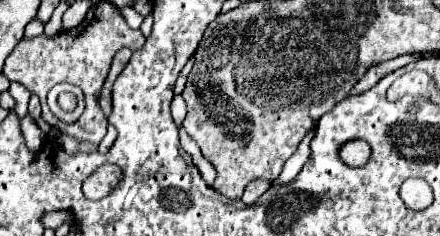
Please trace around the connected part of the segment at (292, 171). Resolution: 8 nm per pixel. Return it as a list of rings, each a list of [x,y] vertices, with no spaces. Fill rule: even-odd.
[[[313,125],[313,129],[303,137],[303,141],[301,141],[299,147],[297,147],[297,151],[285,161],[283,171],[281,171],[279,179],[277,179],[277,183],[289,183],[291,179],[295,179],[295,177],[299,175],[299,171],[303,169],[303,165],[307,163],[307,159],[309,159],[309,155],[311,155],[311,139],[313,139],[313,135],[315,135],[315,125]]]

